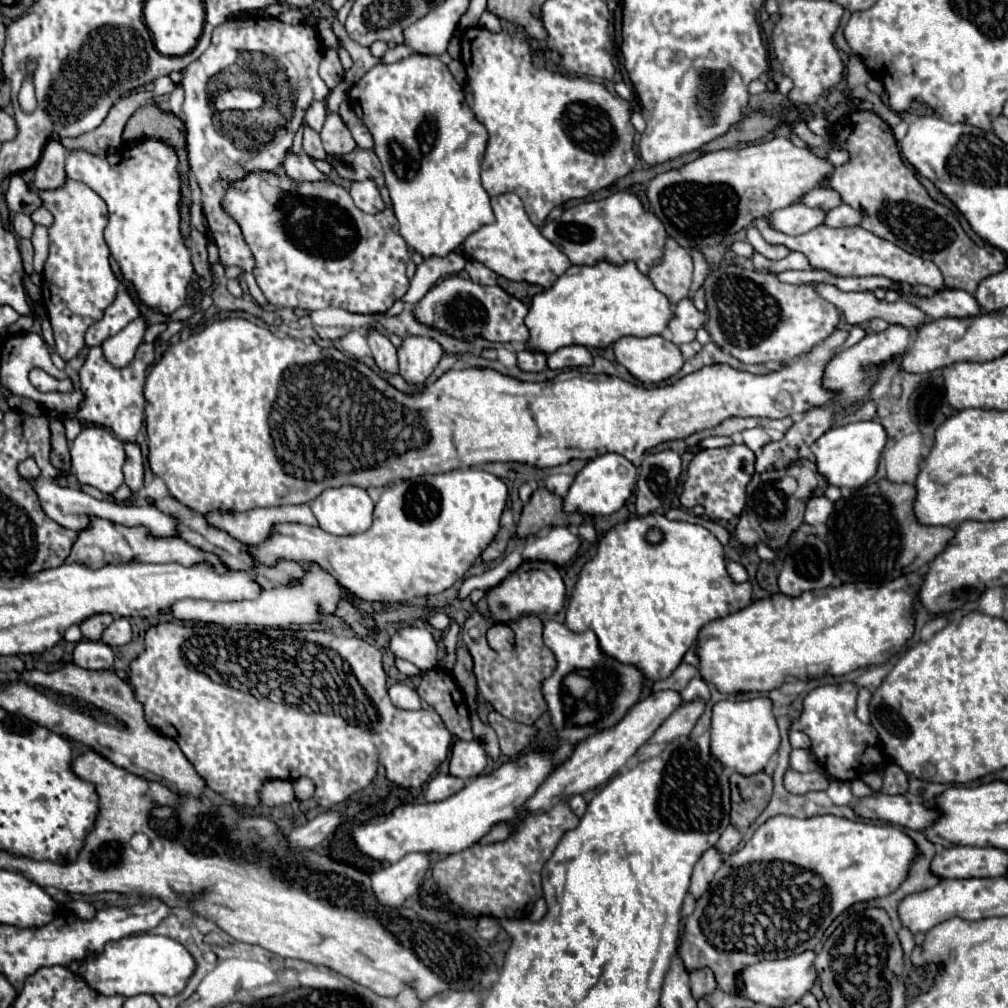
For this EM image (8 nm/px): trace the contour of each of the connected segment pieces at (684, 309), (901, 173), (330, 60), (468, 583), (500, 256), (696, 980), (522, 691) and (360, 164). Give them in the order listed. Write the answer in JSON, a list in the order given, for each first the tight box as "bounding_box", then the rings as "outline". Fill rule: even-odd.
[{"bounding_box":[669,299,705,345],"outline":[[[683,299],[675,309],[669,321],[669,329],[673,333],[673,343],[683,345],[695,339],[695,331],[705,325],[705,313],[699,313],[689,299]]]},{"bounding_box":[823,109,1007,295],"outline":[[[855,109],[847,117],[837,121],[831,127],[831,133],[833,133],[833,147],[845,149],[851,155],[851,161],[841,167],[835,167],[833,173],[825,179],[823,187],[831,187],[833,191],[837,191],[841,195],[843,203],[861,211],[861,227],[863,229],[871,231],[873,235],[877,235],[885,241],[895,243],[897,247],[905,249],[907,253],[913,253],[917,257],[925,257],[925,259],[933,261],[939,267],[939,271],[943,273],[945,289],[963,289],[973,295],[977,291],[977,285],[985,277],[991,277],[993,273],[999,273],[1001,269],[1007,267],[1007,259],[1005,259],[1003,251],[999,251],[992,245],[982,247],[975,245],[967,237],[967,233],[961,229],[961,225],[953,217],[953,213],[929,197],[925,187],[917,181],[915,173],[911,169],[907,169],[907,165],[903,165],[895,137],[891,133],[891,127],[879,115],[875,115],[873,111]]]},{"bounding_box":[319,49,343,89],"outline":[[[327,49],[325,51],[321,67],[319,67],[319,73],[321,73],[321,79],[327,83],[329,89],[333,89],[335,85],[341,83],[341,79],[343,79],[343,67],[341,67],[341,61],[339,61],[335,49]]]},{"bounding_box":[459,551,523,599],"outline":[[[519,551],[509,553],[501,563],[497,563],[497,565],[491,567],[491,569],[487,569],[485,573],[465,579],[465,581],[463,581],[463,587],[461,587],[461,591],[459,591],[459,597],[465,599],[465,597],[467,597],[473,589],[477,589],[477,587],[491,587],[491,589],[497,587],[509,573],[513,573],[513,569],[517,569],[517,565],[521,565],[521,561],[523,561],[523,557],[521,557]]]},{"bounding_box":[465,193,571,287],"outline":[[[515,193],[491,197],[491,205],[495,213],[495,223],[479,227],[465,239],[465,255],[469,259],[485,263],[491,271],[505,279],[529,281],[541,287],[551,287],[571,267],[571,261],[529,221],[523,203]]]},{"bounding_box":[691,969,717,997],"outline":[[[699,969],[699,971],[691,973],[693,997],[707,997],[715,991],[715,987],[717,987],[717,983],[715,983],[715,977],[709,969]]]},{"bounding_box":[461,611,557,725],"outline":[[[479,611],[471,613],[463,627],[461,627],[461,639],[467,645],[471,657],[473,657],[473,673],[477,677],[477,689],[485,697],[487,703],[493,705],[495,711],[505,715],[507,719],[533,725],[545,711],[545,699],[541,693],[541,681],[553,675],[553,669],[557,667],[557,661],[553,657],[553,651],[543,643],[543,623],[535,615],[525,615],[519,621],[513,623],[515,631],[515,647],[511,651],[493,651],[487,645],[485,633],[491,627],[491,619],[483,617]]]},{"bounding_box":[329,149,385,187],"outline":[[[355,149],[353,153],[347,153],[345,155],[345,167],[343,167],[343,159],[339,159],[339,157],[331,159],[329,163],[339,173],[339,177],[343,177],[347,181],[371,179],[379,187],[385,185],[381,163],[379,163],[379,159],[377,159],[373,149],[367,149],[367,151],[365,149]]]}]

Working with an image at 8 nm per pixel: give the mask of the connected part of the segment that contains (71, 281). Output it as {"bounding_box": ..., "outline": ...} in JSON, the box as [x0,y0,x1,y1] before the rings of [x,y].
{"bounding_box":[41,179,119,361],"outline":[[[67,179],[61,189],[43,191],[41,199],[55,217],[55,223],[49,227],[51,249],[43,271],[43,303],[55,335],[55,351],[63,361],[69,361],[83,349],[87,327],[103,317],[119,287],[109,265],[109,247],[103,239],[107,205],[93,189],[73,179]]]}

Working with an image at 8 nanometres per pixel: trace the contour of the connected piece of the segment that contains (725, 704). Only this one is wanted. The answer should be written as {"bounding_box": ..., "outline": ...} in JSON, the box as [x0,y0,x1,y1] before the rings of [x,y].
{"bounding_box":[711,697,779,775],"outline":[[[767,697],[751,701],[719,701],[711,717],[711,753],[721,765],[735,769],[739,775],[753,775],[767,767],[771,755],[779,749],[779,727],[773,717],[773,705]]]}

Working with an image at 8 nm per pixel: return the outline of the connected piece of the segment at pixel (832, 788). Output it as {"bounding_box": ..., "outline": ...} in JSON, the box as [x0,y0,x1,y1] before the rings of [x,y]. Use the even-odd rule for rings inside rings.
{"bounding_box":[827,781,855,805],"outline":[[[831,781],[827,795],[833,799],[835,805],[851,805],[855,799],[851,793],[851,783],[847,781]]]}

